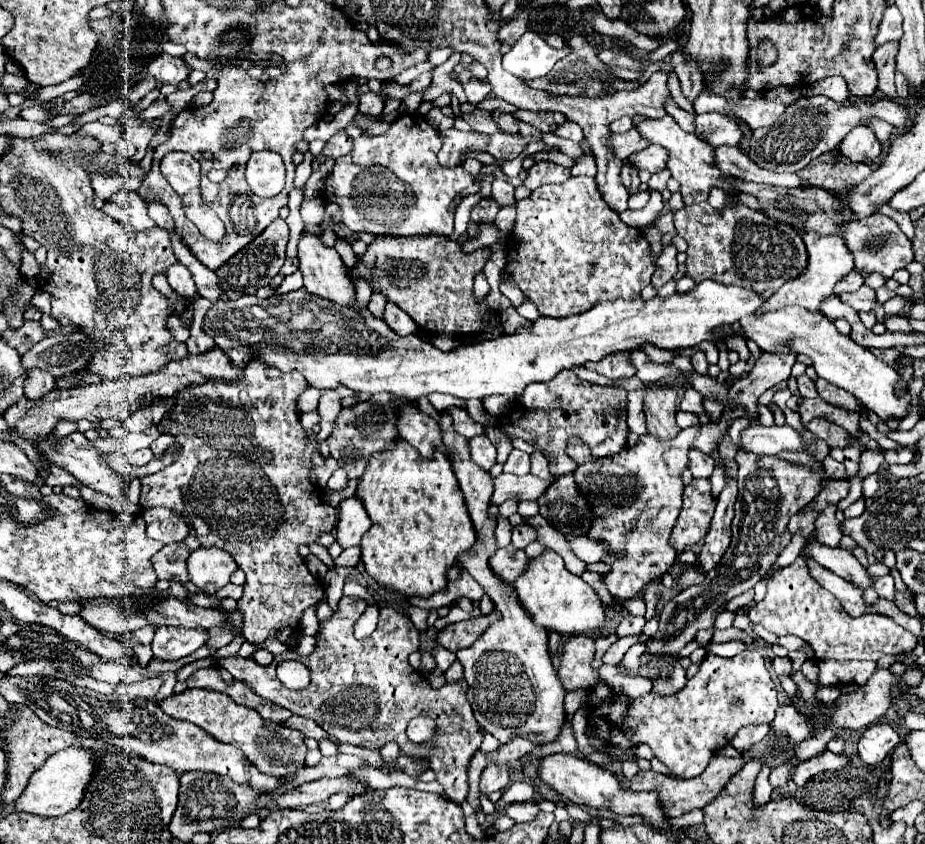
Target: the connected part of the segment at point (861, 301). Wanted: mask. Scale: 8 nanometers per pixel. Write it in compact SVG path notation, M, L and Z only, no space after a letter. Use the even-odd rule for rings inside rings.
M860 286L856 292L844 292L840 294L840 300L848 306L852 306L854 310L872 310L876 308L876 292L870 286Z

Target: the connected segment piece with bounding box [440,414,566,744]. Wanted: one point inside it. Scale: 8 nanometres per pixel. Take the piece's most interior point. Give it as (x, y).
(512, 685)

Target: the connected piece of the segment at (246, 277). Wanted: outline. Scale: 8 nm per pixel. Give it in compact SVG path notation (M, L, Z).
M276 218L258 238L254 238L254 242L250 242L250 246L244 246L234 258L230 258L230 262L226 262L222 268L216 270L224 292L236 290L236 292L252 294L256 292L256 288L268 286L270 278L278 274L278 270L286 260L286 244L288 244L288 224L286 220Z

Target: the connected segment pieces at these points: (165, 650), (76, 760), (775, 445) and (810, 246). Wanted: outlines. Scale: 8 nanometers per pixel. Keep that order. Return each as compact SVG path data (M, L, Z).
M160 626L152 640L152 652L160 660L180 660L204 646L206 640L206 630Z
M66 748L56 752L42 764L42 768L38 768L30 776L24 792L14 802L16 812L30 812L36 816L62 816L74 810L80 804L94 770L96 770L94 756L82 748Z
M752 424L742 432L742 448L754 454L778 454L782 450L806 452L806 438L788 424L774 424L770 428L762 424Z
M804 232L802 234L806 250L808 250L808 268L804 274L800 274L796 280L786 282L774 296L770 296L760 308L758 314L764 314L766 310L780 310L786 306L802 306L806 310L820 310L820 304L834 294L834 286L854 270L854 260L848 248L844 246L844 240L840 236L820 236L816 232Z

